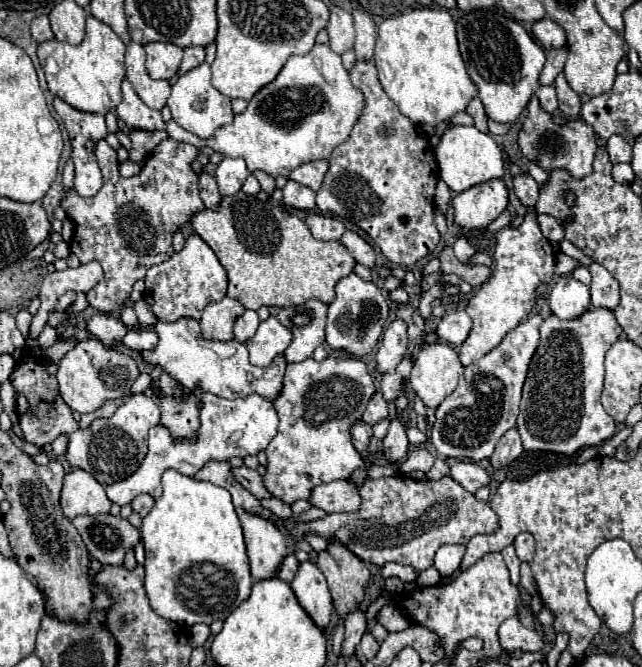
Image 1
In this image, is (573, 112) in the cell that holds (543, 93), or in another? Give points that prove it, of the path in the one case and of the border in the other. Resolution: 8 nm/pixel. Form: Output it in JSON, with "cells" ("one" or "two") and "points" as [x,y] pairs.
{"cells":"two","points":[[554,86],[558,98],[559,114]]}

